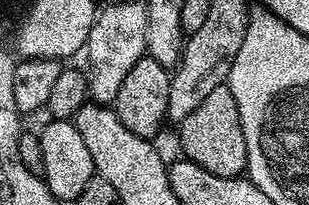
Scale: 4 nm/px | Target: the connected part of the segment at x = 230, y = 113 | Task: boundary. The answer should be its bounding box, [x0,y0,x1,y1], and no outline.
[179,85,249,178]

